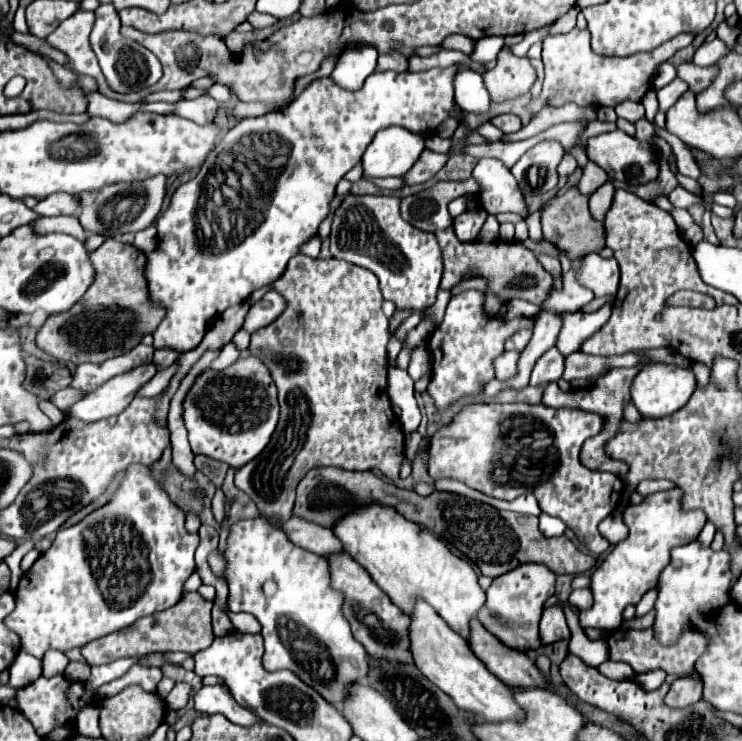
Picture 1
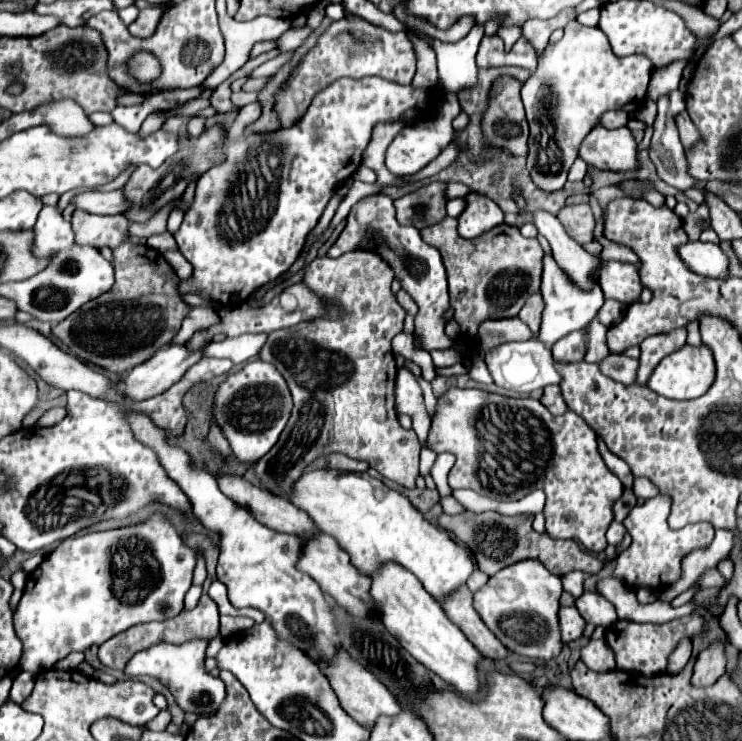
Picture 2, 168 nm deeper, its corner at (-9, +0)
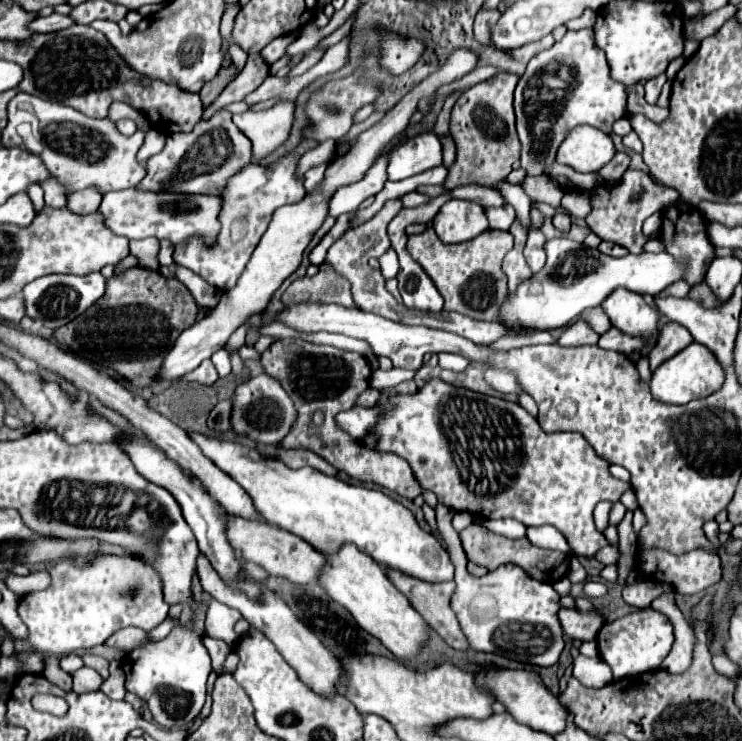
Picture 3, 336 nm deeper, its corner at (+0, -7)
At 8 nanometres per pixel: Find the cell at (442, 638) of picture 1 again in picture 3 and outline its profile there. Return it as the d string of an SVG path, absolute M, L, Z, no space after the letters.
M352 543L340 545L336 553L324 553L324 559L326 563L324 569L320 569L318 585L326 589L328 597L344 605L344 609L348 609L348 613L356 619L356 623L364 631L380 639L380 643L386 649L390 649L398 659L414 657L428 639L426 635L428 625L412 609L410 601L390 583L384 567L380 567L366 553L360 553Z

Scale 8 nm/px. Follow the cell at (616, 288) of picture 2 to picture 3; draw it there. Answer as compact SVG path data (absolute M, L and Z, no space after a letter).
M616 289L602 303L602 309L616 329L644 339L642 353L648 353L648 349L656 345L656 337L660 333L660 313L654 311L642 295L626 289Z

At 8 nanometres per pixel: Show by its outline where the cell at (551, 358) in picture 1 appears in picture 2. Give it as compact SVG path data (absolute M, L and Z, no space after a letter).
M573 332L553 346L553 360L555 362L581 362L585 356L585 346L583 346L583 332Z

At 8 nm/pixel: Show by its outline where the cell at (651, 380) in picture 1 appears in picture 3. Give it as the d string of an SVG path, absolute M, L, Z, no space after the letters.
M696 341L690 343L686 349L682 349L680 353L676 353L674 357L670 357L668 361L664 361L652 373L652 379L650 379L650 391L654 399L672 403L672 405L684 405L684 403L690 403L692 399L708 397L714 391L718 391L722 385L724 385L724 367L706 345L700 345Z

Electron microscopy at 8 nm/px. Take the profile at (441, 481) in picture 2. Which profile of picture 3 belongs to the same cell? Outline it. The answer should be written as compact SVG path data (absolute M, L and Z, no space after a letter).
M438 503L436 521L440 535L446 543L450 559L456 567L456 591L452 595L452 611L456 613L460 627L472 649L496 653L520 663L532 663L550 667L558 661L564 641L562 627L558 621L560 595L550 583L530 579L518 565L500 565L484 577L474 577L466 571L466 555L460 547L460 537L452 527L452 511Z

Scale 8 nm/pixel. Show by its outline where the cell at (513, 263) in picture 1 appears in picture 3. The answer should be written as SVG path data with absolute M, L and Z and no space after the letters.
M428 227L423 233L408 237L407 250L434 281L436 289L444 297L446 311L456 311L478 321L496 321L498 307L504 303L508 295L506 275L502 271L502 259L512 249L512 239L514 237L510 231L488 229L472 241L458 245L444 245L436 237L433 227Z

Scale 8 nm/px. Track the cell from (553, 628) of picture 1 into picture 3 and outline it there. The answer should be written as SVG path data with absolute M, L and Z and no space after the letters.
M562 607L558 617L560 617L564 633L568 633L572 639L580 639L580 641L592 641L604 625L604 619L598 613L582 613L578 609Z

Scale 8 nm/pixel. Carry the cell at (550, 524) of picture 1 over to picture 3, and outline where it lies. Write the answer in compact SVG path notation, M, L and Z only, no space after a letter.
M496 519L496 521L480 521L482 527L486 527L488 531L494 531L498 535L510 537L510 539L520 539L526 535L526 527L520 521L514 519Z

